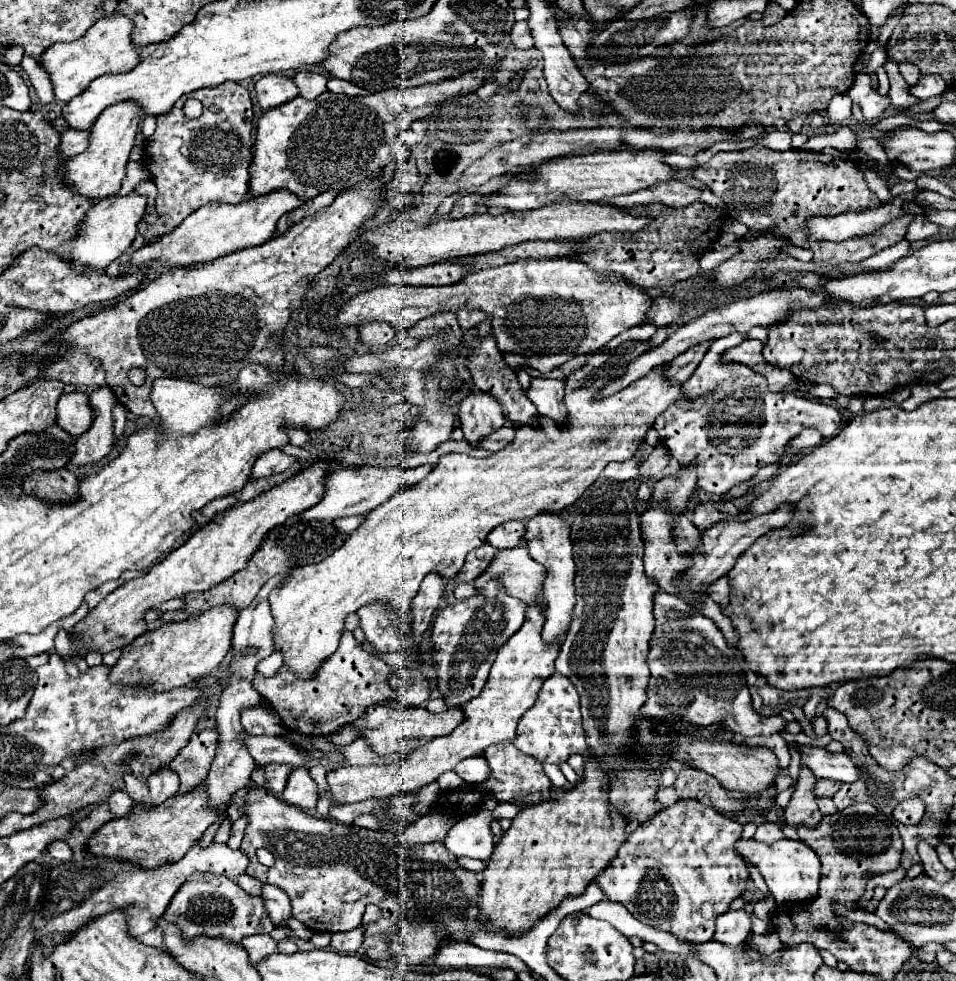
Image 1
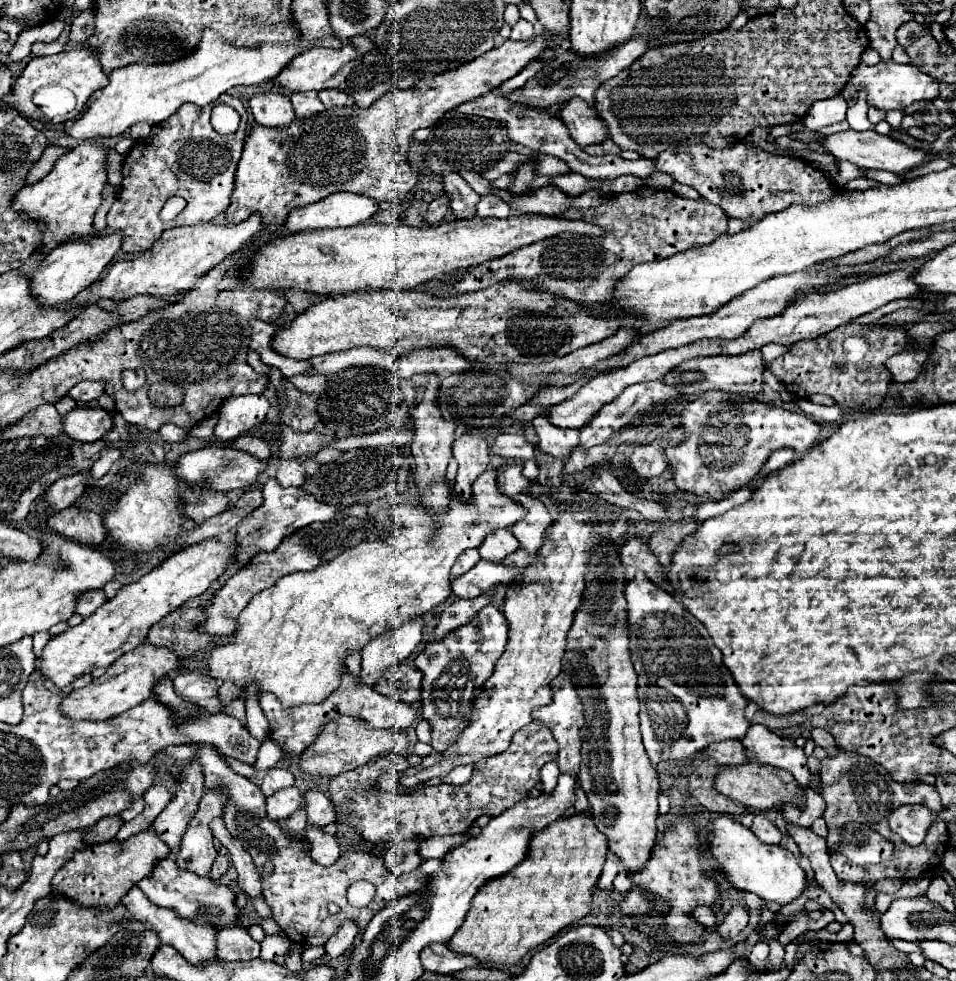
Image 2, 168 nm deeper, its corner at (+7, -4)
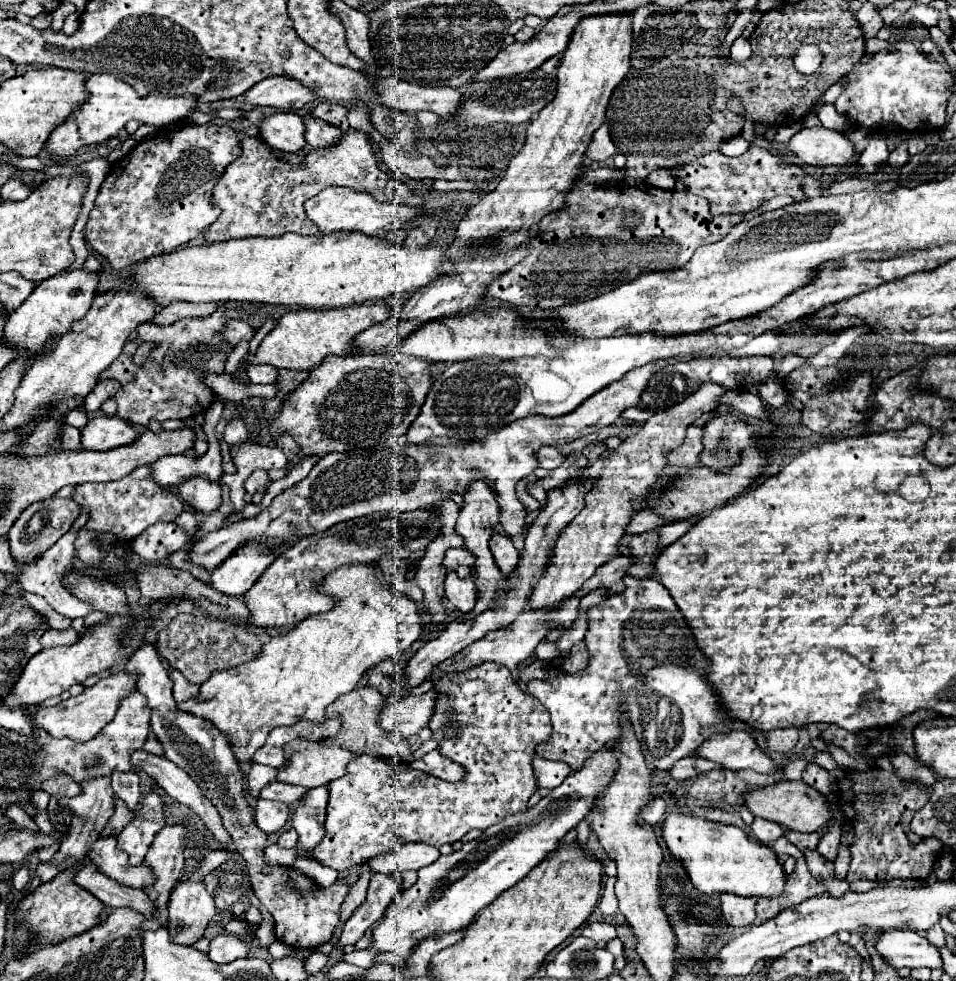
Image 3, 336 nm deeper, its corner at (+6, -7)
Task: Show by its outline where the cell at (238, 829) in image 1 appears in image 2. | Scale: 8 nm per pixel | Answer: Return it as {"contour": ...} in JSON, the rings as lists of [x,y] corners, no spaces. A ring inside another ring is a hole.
{"contour":[[[218,855],[218,857],[214,859],[214,865],[212,865],[210,875],[212,875],[214,879],[220,879],[220,877],[222,877],[222,875],[228,871],[228,865],[230,865],[228,855]]]}

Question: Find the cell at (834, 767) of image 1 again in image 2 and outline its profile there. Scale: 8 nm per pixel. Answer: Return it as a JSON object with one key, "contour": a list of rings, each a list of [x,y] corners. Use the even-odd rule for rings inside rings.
{"contour":[[[752,725],[746,737],[742,737],[740,741],[760,763],[790,771],[800,787],[810,785],[814,775],[808,769],[808,757],[804,755],[804,749],[794,745],[792,739],[782,739],[764,725]]]}

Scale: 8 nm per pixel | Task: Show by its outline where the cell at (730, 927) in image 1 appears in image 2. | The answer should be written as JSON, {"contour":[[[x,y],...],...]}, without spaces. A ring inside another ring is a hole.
{"contour":[[[732,907],[732,911],[724,917],[724,921],[716,927],[716,933],[722,937],[722,939],[736,939],[744,927],[748,925],[748,911],[744,907]]]}

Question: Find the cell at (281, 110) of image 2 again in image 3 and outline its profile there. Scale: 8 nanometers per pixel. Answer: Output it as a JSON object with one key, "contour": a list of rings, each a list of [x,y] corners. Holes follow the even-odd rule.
{"contour":[[[275,112],[261,122],[263,140],[285,152],[299,152],[307,146],[305,142],[305,120],[293,112]]]}

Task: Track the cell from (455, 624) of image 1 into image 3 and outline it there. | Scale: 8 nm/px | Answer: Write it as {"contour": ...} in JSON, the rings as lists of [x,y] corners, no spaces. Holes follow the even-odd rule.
{"contour":[[[484,662],[457,676],[443,676],[441,682],[437,680],[437,684],[433,684],[433,688],[439,692],[439,696],[429,728],[433,738],[439,740],[439,752],[453,762],[461,762],[461,766],[467,770],[465,778],[453,784],[429,775],[423,784],[423,776],[417,776],[415,772],[415,776],[407,774],[407,778],[401,780],[403,776],[397,772],[399,764],[391,764],[387,758],[373,760],[373,756],[357,756],[347,764],[347,774],[329,784],[331,796],[325,822],[327,834],[313,850],[313,858],[323,866],[343,872],[409,842],[423,842],[439,848],[443,844],[459,842],[471,828],[485,830],[501,822],[505,816],[525,812],[529,796],[537,790],[531,758],[535,756],[537,744],[549,738],[549,712],[539,704],[539,700],[518,689],[508,668],[493,662]]]}

